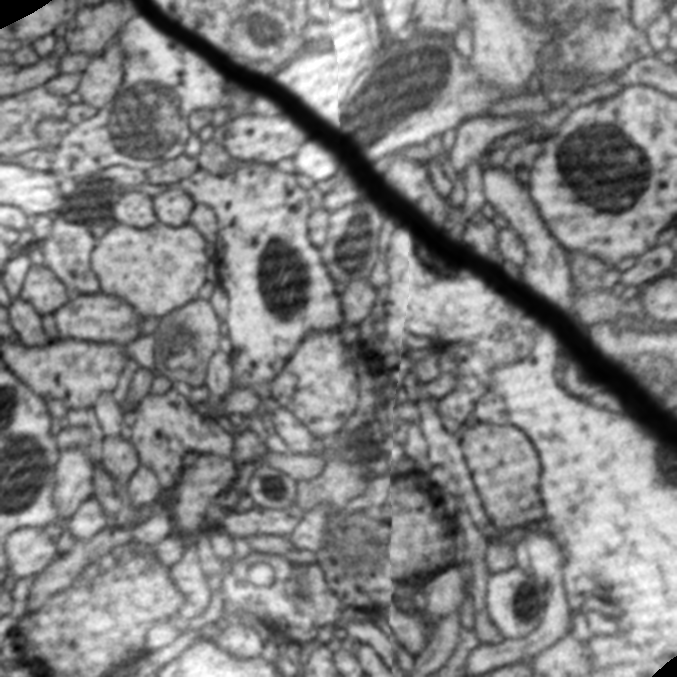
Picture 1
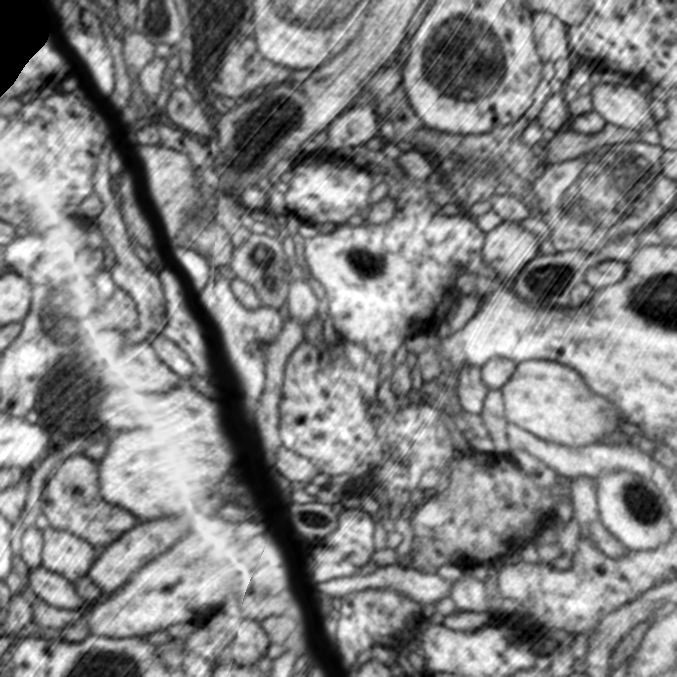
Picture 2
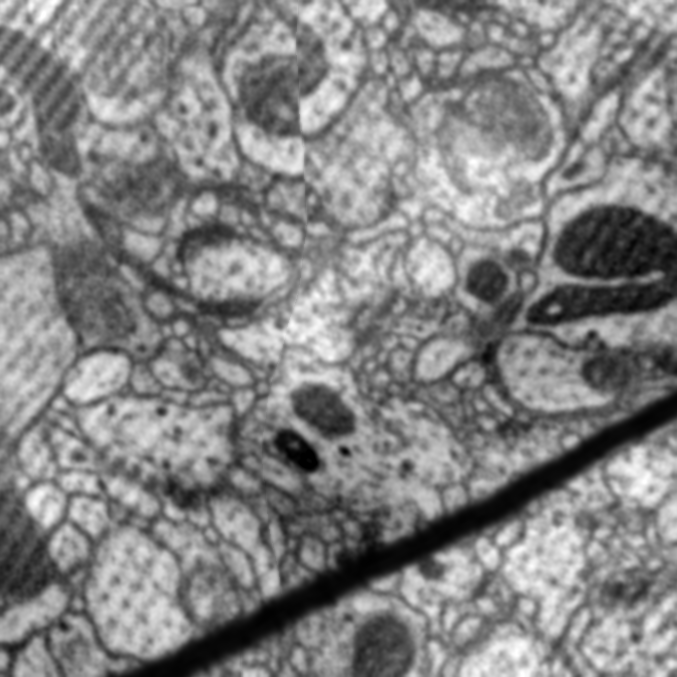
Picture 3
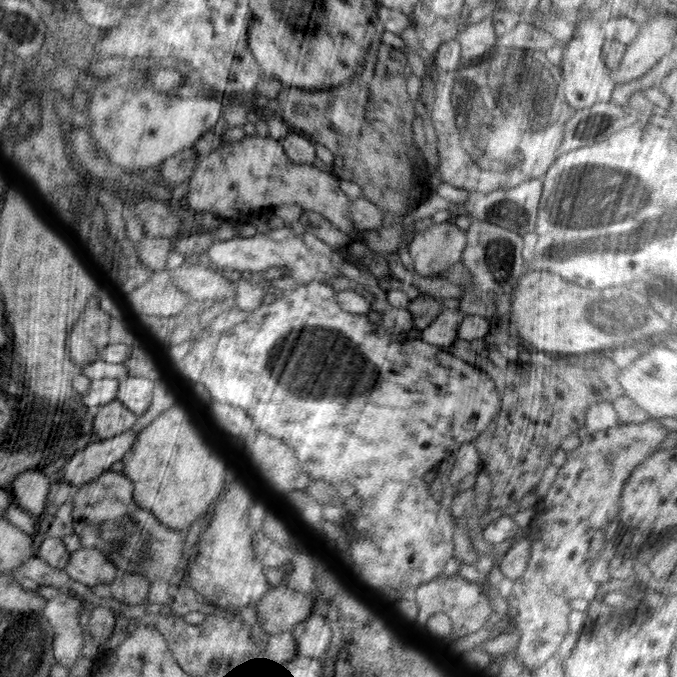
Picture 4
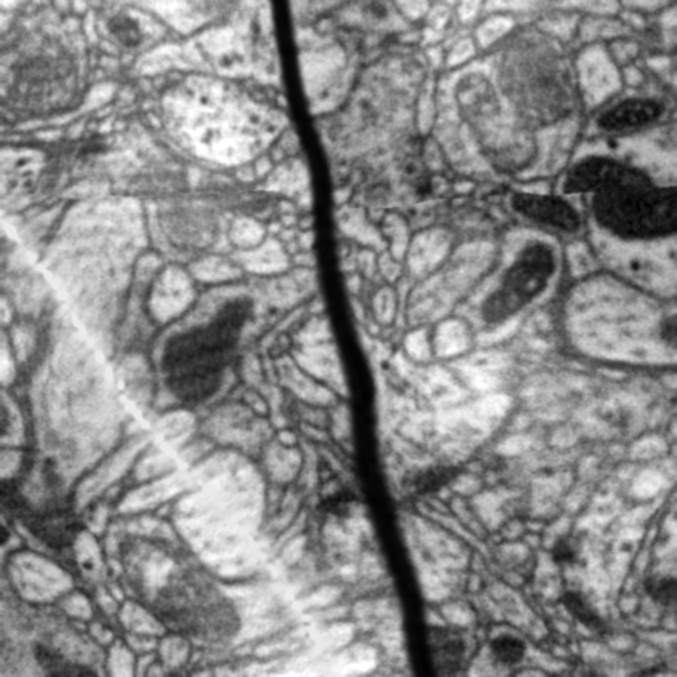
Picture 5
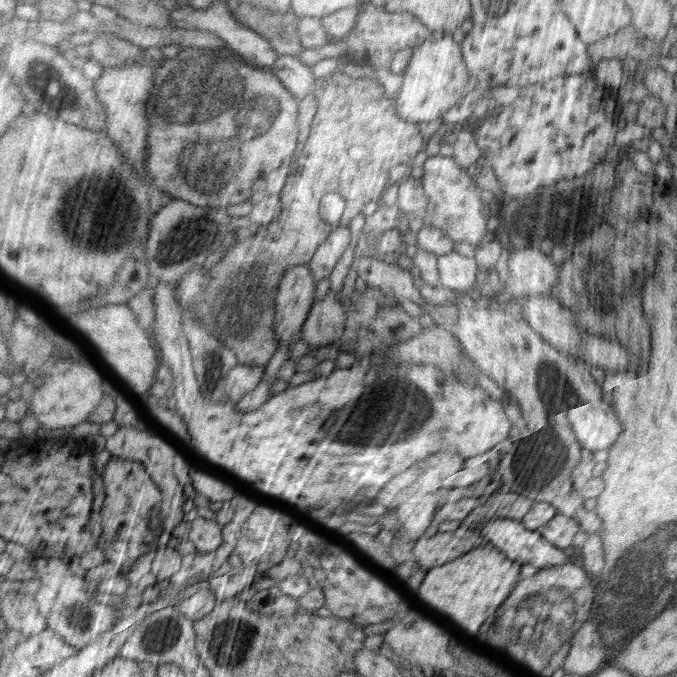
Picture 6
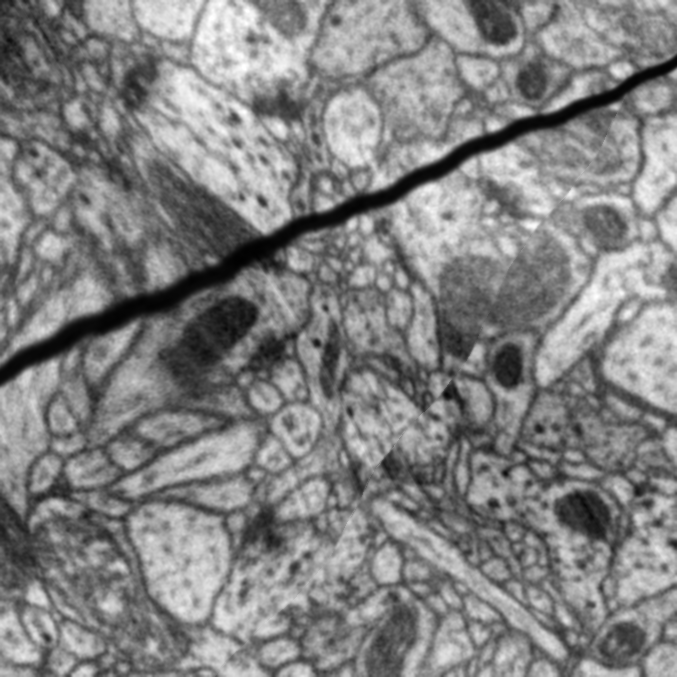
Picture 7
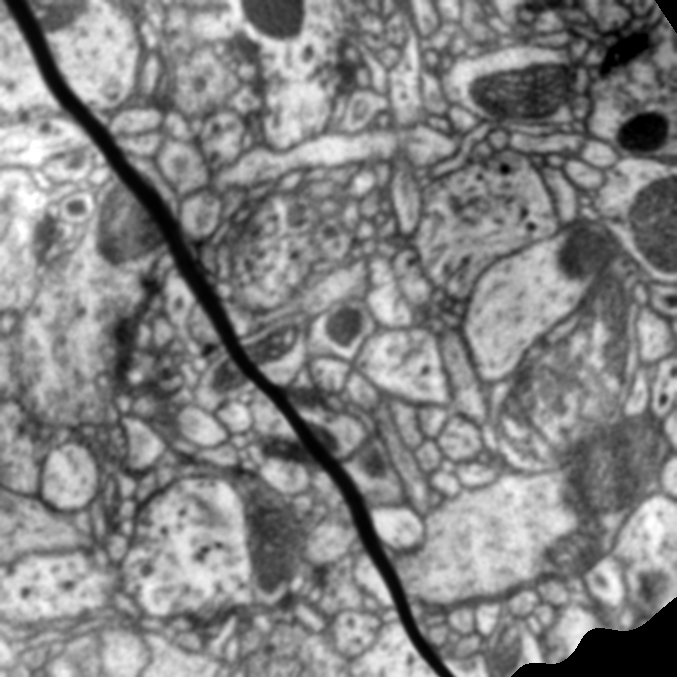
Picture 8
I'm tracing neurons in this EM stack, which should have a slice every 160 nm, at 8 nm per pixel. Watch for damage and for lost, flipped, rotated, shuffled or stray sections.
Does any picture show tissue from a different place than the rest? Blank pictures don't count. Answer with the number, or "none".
none

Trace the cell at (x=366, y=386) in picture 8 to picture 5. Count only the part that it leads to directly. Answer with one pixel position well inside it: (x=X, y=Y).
(x=290, y=376)

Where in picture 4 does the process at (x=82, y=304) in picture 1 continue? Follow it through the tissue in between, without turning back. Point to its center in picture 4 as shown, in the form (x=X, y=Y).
(x=131, y=589)

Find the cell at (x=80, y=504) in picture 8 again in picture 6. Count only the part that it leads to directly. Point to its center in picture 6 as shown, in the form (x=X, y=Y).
(x=434, y=79)

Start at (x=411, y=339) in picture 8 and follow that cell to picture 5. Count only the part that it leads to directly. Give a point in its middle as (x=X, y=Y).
(x=141, y=499)

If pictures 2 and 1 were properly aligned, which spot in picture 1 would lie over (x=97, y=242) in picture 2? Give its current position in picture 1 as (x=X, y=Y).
(x=213, y=93)

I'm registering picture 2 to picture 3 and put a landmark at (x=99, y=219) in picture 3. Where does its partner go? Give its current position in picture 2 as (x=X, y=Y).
(x=218, y=120)

